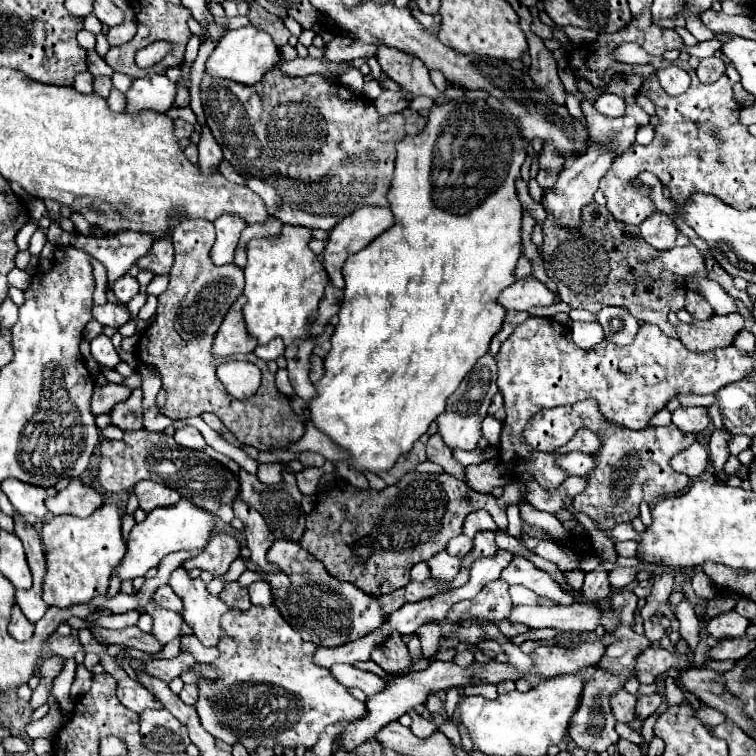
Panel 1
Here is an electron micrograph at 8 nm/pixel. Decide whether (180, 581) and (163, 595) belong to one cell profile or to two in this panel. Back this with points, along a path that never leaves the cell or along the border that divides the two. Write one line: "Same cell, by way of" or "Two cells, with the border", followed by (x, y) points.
Two cells, with the border (169, 584), (172, 587), (172, 590), (174, 590), (174, 592), (176, 592), (176, 594), (182, 599), (182, 613)

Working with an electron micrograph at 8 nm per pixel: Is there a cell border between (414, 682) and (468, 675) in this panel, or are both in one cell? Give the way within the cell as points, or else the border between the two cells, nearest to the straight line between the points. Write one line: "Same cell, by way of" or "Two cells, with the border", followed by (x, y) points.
Same cell, by way of (441, 671)

